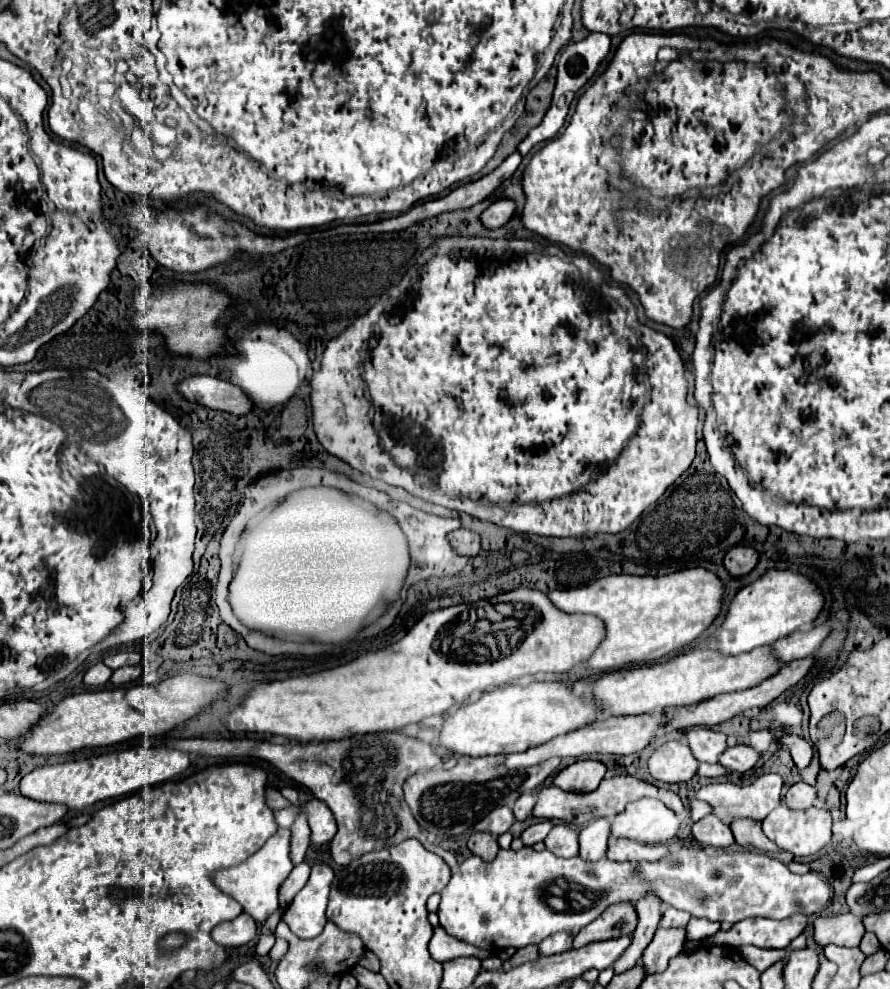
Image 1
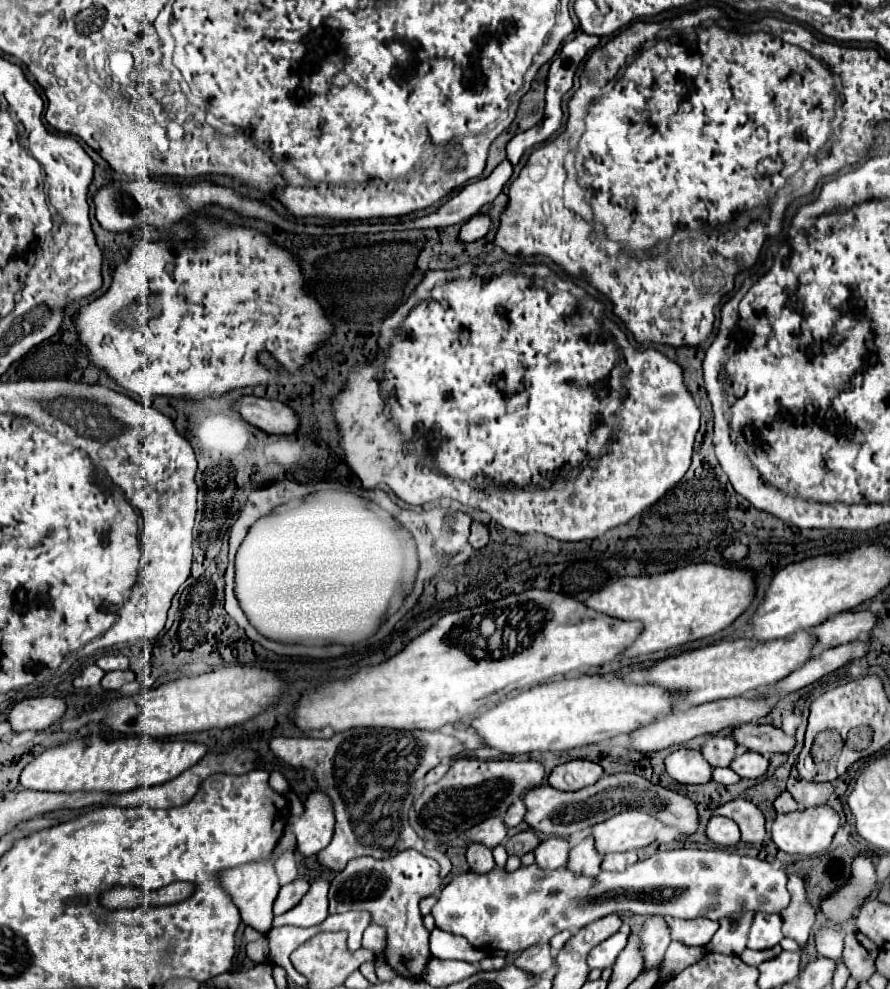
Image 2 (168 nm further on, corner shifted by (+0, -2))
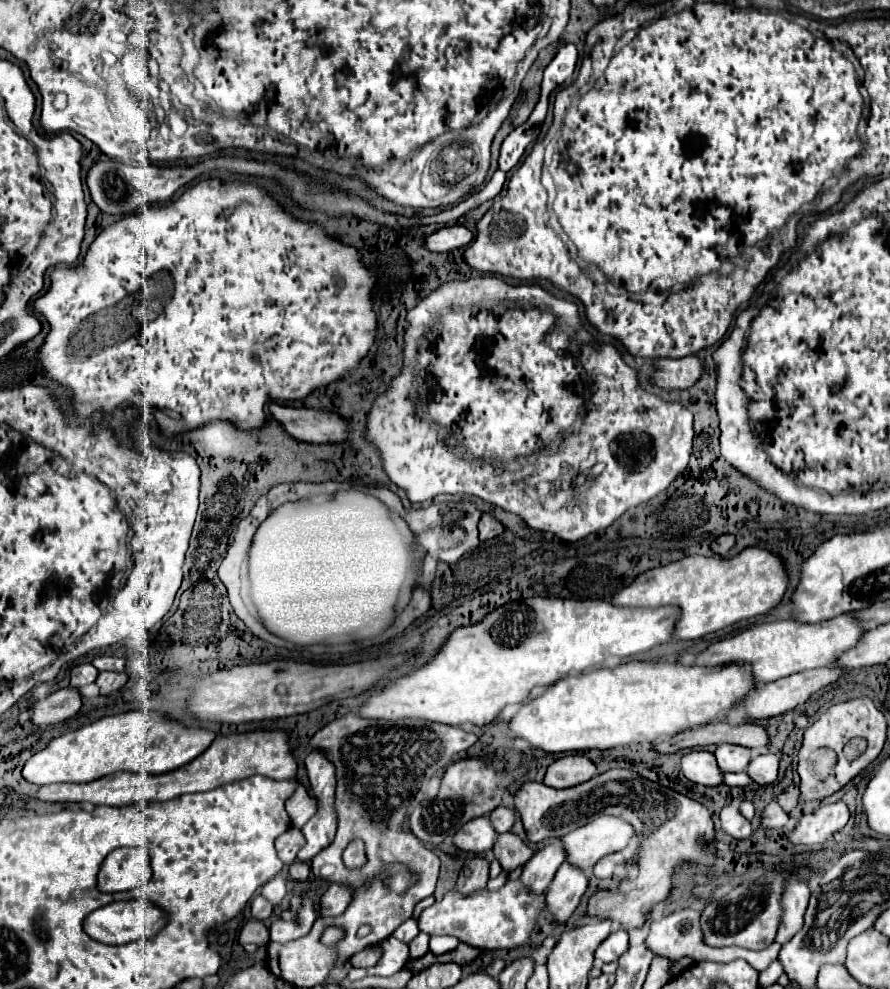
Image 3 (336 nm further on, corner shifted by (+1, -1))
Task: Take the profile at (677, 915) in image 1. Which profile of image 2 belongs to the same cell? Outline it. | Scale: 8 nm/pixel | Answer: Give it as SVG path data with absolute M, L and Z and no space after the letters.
M654 915L648 917L646 923L642 925L640 931L640 941L642 941L642 953L644 953L644 961L646 967L652 967L652 963L660 963L664 957L664 951L670 945L670 929L664 921L664 917Z

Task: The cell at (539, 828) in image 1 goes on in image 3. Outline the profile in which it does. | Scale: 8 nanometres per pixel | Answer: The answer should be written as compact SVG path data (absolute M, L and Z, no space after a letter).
M505 832L499 834L495 844L493 844L493 854L499 860L499 864L503 866L503 870L513 872L515 868L523 866L531 856L533 850L513 832Z

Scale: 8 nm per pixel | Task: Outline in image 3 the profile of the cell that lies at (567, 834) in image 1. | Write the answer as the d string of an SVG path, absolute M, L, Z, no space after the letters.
M547 844L539 852L533 854L533 858L523 866L521 882L531 888L535 894L543 894L553 880L557 868L565 862L563 846L561 844Z

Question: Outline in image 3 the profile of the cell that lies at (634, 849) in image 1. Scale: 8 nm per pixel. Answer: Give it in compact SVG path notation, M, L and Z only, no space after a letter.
M615 852L615 854L611 854L611 856L601 858L601 860L595 864L593 874L595 874L595 878L611 878L613 872L615 872L623 862L625 862L623 854L621 854L621 852Z

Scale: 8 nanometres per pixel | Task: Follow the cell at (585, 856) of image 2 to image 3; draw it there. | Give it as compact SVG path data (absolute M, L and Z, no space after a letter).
M563 862L547 888L547 910L555 924L565 924L587 890L587 876Z

